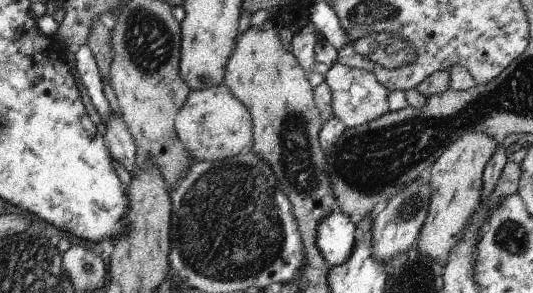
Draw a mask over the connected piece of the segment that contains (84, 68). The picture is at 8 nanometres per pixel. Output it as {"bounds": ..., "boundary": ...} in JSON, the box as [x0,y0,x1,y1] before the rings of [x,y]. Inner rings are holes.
{"bounds":[75,45,113,127],"boundary":[[[83,45],[83,47],[76,50],[75,65],[82,84],[87,89],[91,102],[101,117],[101,125],[104,127],[113,112],[103,93],[99,68],[88,45]]]}

